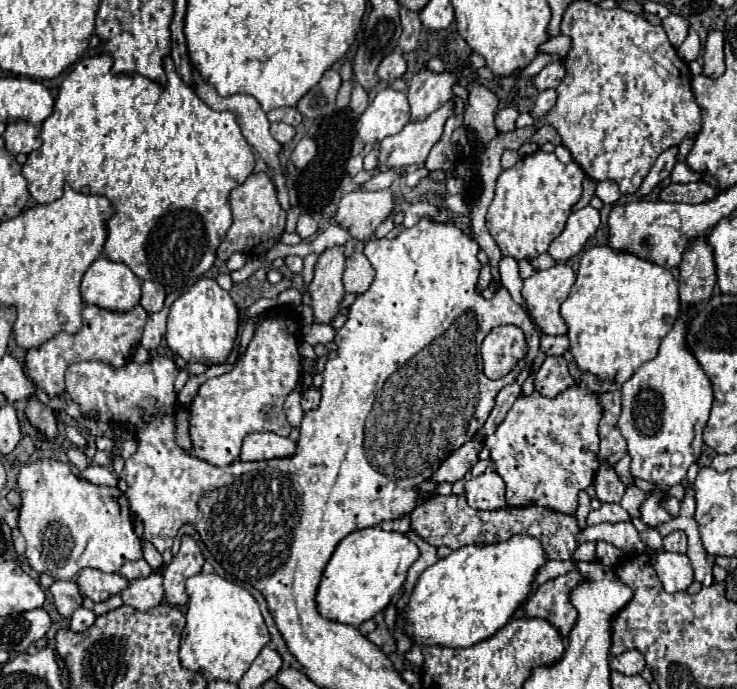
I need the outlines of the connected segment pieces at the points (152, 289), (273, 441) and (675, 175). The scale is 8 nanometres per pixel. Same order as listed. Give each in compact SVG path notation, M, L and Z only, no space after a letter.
M144 281L142 283L142 299L140 305L148 311L148 313L156 313L164 307L164 299L166 299L166 291L160 283L154 281Z
M250 433L244 437L240 461L264 461L274 457L290 457L296 451L296 443L276 433Z
M676 163L674 165L674 169L672 169L672 173L670 173L670 179L674 181L674 183L690 183L690 181L698 181L698 179L702 179L698 173L694 173L694 171L690 171L690 167L686 165L686 163Z

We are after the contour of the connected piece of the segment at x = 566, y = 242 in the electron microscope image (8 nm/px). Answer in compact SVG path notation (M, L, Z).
M584 207L574 211L568 221L564 231L550 243L548 253L559 261L567 261L570 257L578 255L586 241L596 233L600 225L600 213L594 207Z

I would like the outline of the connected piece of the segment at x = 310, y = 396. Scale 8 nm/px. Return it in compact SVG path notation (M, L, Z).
M308 387L302 391L302 409L304 411L310 411L314 407L318 407L320 403L320 389L316 387Z

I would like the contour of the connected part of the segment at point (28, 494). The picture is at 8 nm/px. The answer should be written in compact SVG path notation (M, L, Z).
M42 459L22 465L18 473L22 495L18 529L26 539L26 559L38 573L72 581L84 567L116 573L126 561L142 559L142 545L132 529L128 499L116 487L102 487L74 477L70 465Z

